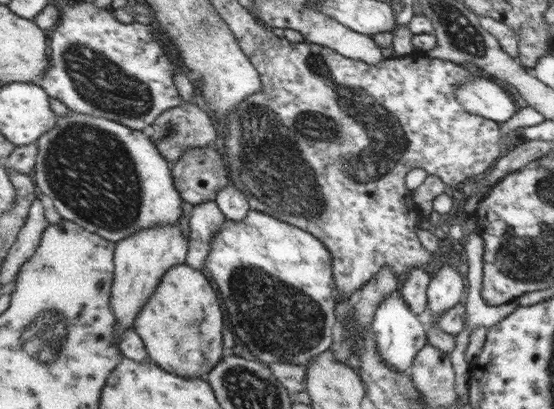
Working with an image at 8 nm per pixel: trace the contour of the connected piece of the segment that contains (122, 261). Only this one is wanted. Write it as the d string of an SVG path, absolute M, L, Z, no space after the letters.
M178 225L144 228L115 244L115 282L111 290L111 306L117 319L117 345L122 341L124 330L134 328L136 317L147 304L148 298L155 294L160 281L163 280L164 272L170 270L172 266L185 263L188 248L188 240Z

